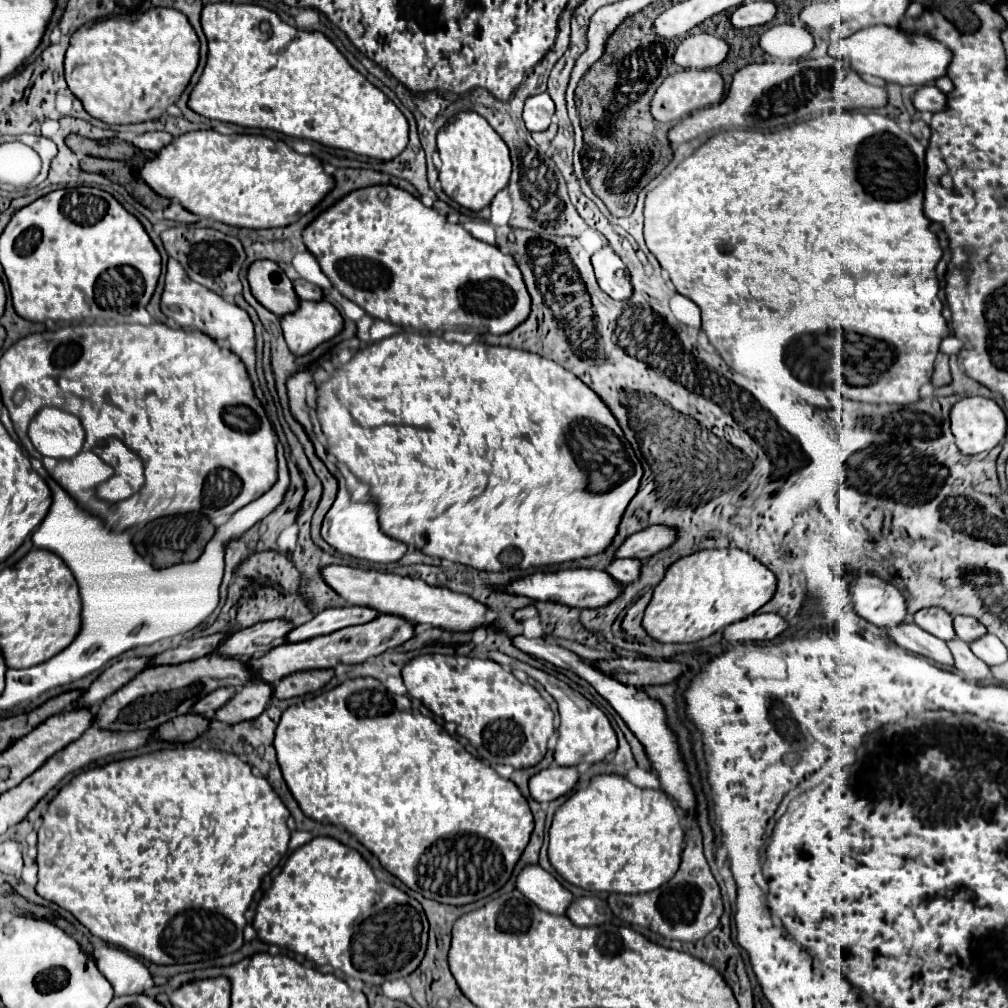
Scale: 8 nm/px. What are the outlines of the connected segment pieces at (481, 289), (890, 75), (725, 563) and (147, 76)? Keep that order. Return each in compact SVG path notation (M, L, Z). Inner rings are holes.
M376 184L376 186L366 186L366 188L358 188L352 190L350 194L346 194L344 198L340 198L336 204L332 204L330 208L326 208L324 212L320 212L302 232L302 240L306 244L306 248L314 254L314 258L318 260L322 272L328 276L328 280L332 282L332 286L348 300L352 300L354 304L358 304L362 310L366 310L372 318L380 318L386 320L390 324L396 326L410 326L416 330L460 330L460 332L490 332L490 334L504 334L510 332L512 328L516 328L516 324L520 324L522 320L528 318L530 312L530 294L524 286L522 274L514 262L512 256L502 254L496 246L490 246L486 242L476 240L474 236L470 236L460 224L450 224L442 214L438 214L434 208L426 208L418 198L414 198L412 194L408 194L402 188L396 188L392 184Z
M888 26L864 28L846 38L846 44L850 50L850 64L858 74L878 76L900 86L932 84L936 78L946 74L952 56L944 44L932 42L930 36L904 36L898 28Z
M720 548L704 550L676 560L644 612L642 628L662 644L688 644L704 640L728 624L740 622L758 612L776 592L776 576L748 552Z
M150 8L136 20L106 18L78 28L66 50L64 74L84 110L106 124L158 118L172 106L198 66L200 42L188 18L172 8Z

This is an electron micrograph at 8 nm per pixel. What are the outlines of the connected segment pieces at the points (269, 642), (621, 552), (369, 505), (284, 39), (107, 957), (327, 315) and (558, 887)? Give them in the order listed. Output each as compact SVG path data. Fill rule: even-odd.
M284 618L266 620L266 622L254 624L250 628L244 628L240 632L234 632L220 644L220 648L216 652L228 654L228 656L238 656L238 658L264 656L272 648L284 644L286 636L292 628L294 628L294 624Z
M644 528L636 534L632 534L628 540L624 540L624 544L616 550L614 558L638 558L638 560L646 560L652 554L660 552L660 548L666 548L668 544L672 544L672 540L676 540L676 532L672 532L672 528Z
M318 448L316 454L322 458L322 462L328 466L328 470L338 478L340 482L340 490L338 490L338 496L332 504L332 508L328 510L326 518L324 518L324 524L322 524L322 538L338 552L342 554L348 554L348 556L354 556L354 558L360 558L360 560L368 560L368 562L378 562L378 564L388 564L388 562L396 562L400 560L404 554L406 554L406 544L404 542L398 542L390 536L386 536L380 526L378 526L378 512L376 512L376 504L374 502L352 502L350 500L350 494L344 486L344 478L340 476L340 472L336 470L336 466L328 460L326 456L326 450L324 448Z
M233 2L206 4L204 10L202 10L202 30L204 30L206 40L208 40L208 60L206 60L206 66L204 66L204 72L202 72L198 84L194 86L194 90L190 92L190 98L188 98L188 108L194 110L196 114L206 116L206 118L214 118L214 120L222 120L222 122L232 122L232 124L238 124L238 126L248 126L248 128L262 128L262 130L270 128L270 130L282 132L286 136L314 140L314 142L318 142L322 146L328 146L328 148L340 148L340 150L348 150L348 152L378 158L378 160L392 160L408 146L408 122L406 122L404 114L396 108L396 104L392 100L388 100L384 96L382 90L372 86L358 70L354 70L348 64L348 60L338 52L338 48L322 32L298 30L298 28L282 22L276 12L263 6Z
M102 946L94 950L94 962L104 978L112 984L116 996L142 994L154 986L148 968L122 948Z
M298 300L298 308L294 312L280 316L280 326L288 348L292 348L296 356L302 356L320 342L336 336L342 330L342 316L326 300Z
M528 864L518 874L516 888L550 914L564 914L564 908L572 902L572 894L538 864Z

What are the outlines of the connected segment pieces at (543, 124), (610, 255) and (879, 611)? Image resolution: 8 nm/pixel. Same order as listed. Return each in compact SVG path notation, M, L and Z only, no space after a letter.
M548 92L530 96L524 104L524 122L530 132L540 132L550 126L554 114L554 102Z
M602 246L596 254L592 254L592 266L600 288L608 292L608 296L616 300L628 300L628 296L632 294L630 276L624 262L610 246Z
M852 572L852 602L858 616L878 628L896 628L908 620L906 602L900 590L874 574Z

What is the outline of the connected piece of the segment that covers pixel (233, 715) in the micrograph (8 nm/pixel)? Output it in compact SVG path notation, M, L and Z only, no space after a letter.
M252 682L252 684L244 686L224 708L220 708L220 712L216 712L216 716L214 716L214 720L226 722L226 724L254 720L264 712L272 694L274 694L274 686L270 686L266 682Z

